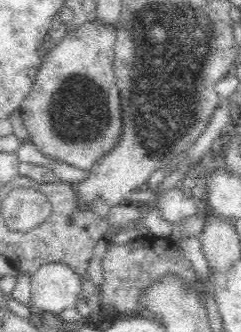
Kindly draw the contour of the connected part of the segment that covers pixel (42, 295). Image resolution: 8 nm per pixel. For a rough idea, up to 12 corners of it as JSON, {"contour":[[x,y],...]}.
{"contour":[[47,263],[31,276],[31,305],[59,314],[81,300],[79,275]]}

